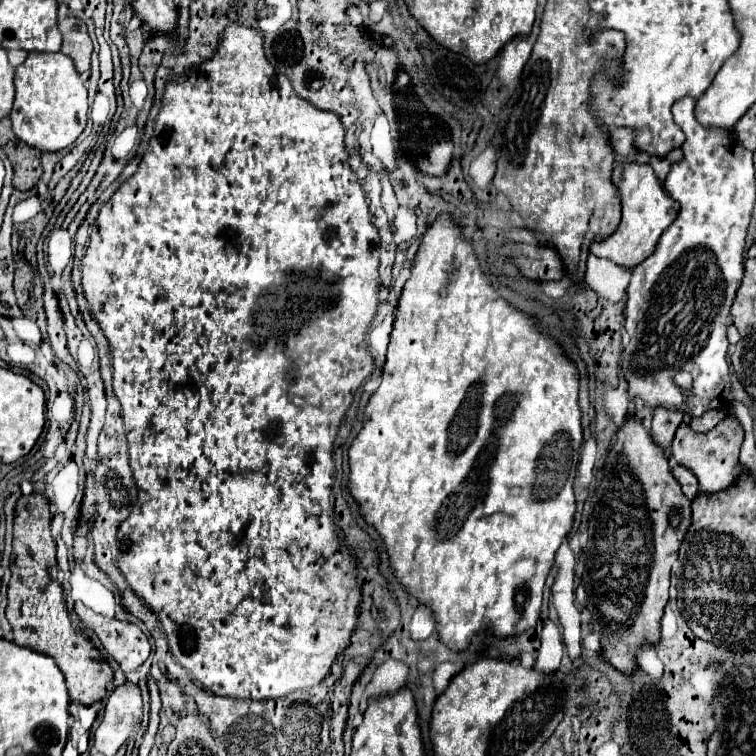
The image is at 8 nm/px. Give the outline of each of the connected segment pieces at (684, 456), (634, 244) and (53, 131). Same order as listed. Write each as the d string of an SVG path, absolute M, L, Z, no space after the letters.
M735 416L723 418L713 430L703 432L703 434L691 430L689 424L681 422L673 438L671 454L681 466L689 468L697 476L701 492L721 492L735 482L733 470L739 464L741 444L743 444L743 428Z
M629 162L629 164L621 164L621 170L623 172L613 174L613 182L621 192L621 202L623 202L621 222L613 234L609 234L599 242L593 242L591 252L599 258L613 260L615 264L621 264L625 268L633 268L653 254L661 232L677 218L679 204L663 190L659 178L655 176L649 164Z
M29 52L27 60L17 66L15 70L15 102L11 110L11 122L13 132L19 140L27 142L33 148L39 148L41 152L57 152L67 146L71 146L87 124L87 88L75 70L75 64L71 58L67 58L63 52L47 54L47 52Z

